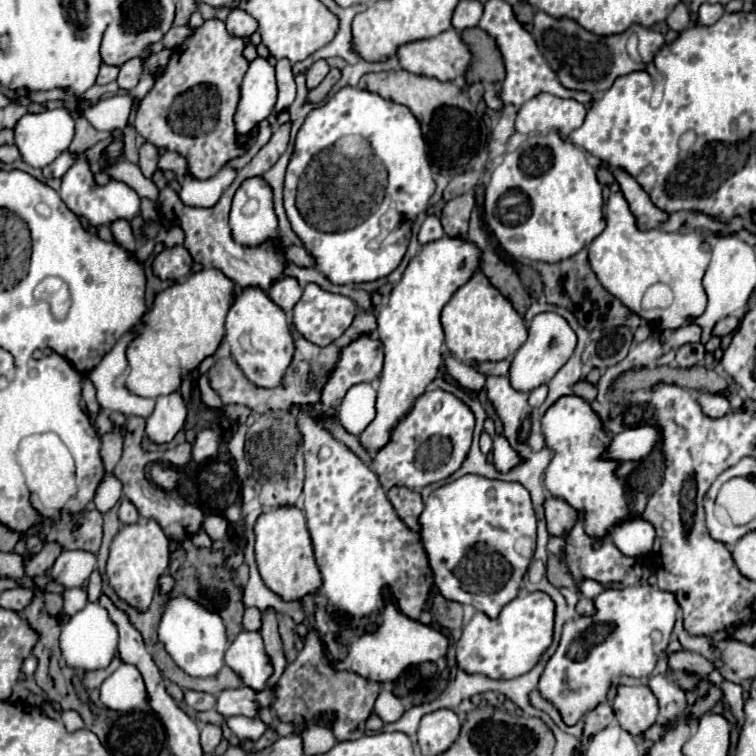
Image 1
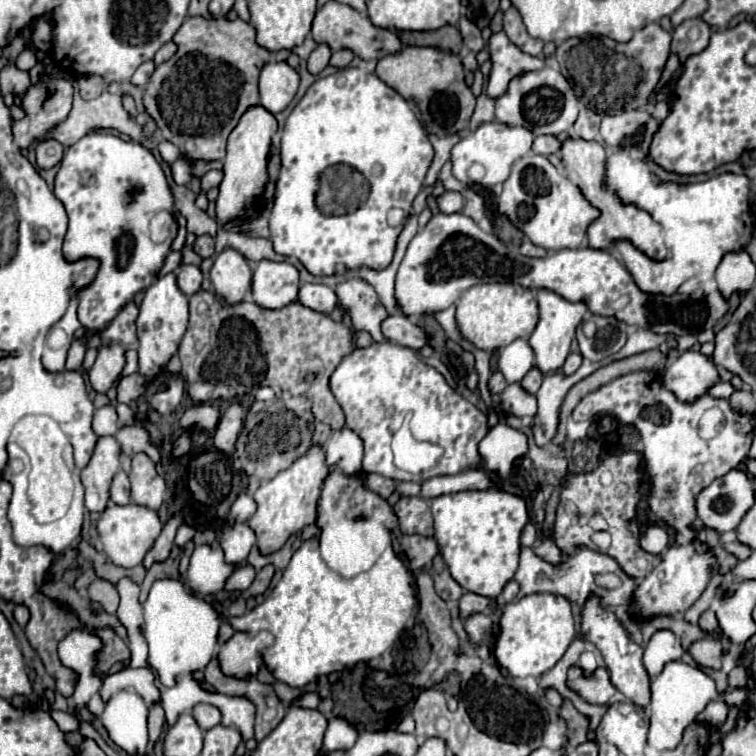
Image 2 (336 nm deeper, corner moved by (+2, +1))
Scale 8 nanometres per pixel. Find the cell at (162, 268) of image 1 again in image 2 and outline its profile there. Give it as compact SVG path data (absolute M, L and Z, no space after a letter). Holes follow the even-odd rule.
M180 265L180 269L176 271L178 277L178 287L186 293L186 295L194 295L200 291L202 285L202 273L196 265Z

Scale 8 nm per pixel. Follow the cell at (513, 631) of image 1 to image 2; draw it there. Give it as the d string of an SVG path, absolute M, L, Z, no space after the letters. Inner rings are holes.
M552 593L526 595L504 607L500 617L500 635L494 645L494 657L514 677L540 677L560 661L574 635L576 623L572 605L566 597Z

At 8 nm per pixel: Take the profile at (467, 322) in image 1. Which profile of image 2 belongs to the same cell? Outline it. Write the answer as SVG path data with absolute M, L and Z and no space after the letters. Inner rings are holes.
M484 283L466 289L456 307L458 329L464 339L472 341L478 349L494 351L512 343L514 339L528 339L538 323L538 303L532 289L512 283Z

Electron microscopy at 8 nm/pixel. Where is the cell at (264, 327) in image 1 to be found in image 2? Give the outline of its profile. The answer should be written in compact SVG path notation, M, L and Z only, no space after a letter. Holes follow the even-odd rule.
M224 249L214 257L214 265L210 269L210 281L220 297L226 301L242 301L250 291L252 269L244 255L234 249Z

